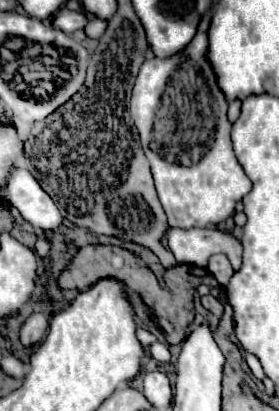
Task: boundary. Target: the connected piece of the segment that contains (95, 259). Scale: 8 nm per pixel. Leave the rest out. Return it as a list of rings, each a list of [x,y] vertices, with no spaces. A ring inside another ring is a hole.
[[[87,245],[87,247],[81,247],[75,253],[75,257],[69,261],[69,267],[61,275],[59,283],[63,283],[67,289],[69,287],[89,287],[91,283],[95,283],[95,279],[101,279],[101,277],[121,279],[123,283],[127,283],[127,287],[131,291],[137,291],[143,297],[145,305],[153,311],[153,315],[155,315],[159,327],[163,329],[169,345],[177,345],[187,337],[187,327],[193,323],[193,317],[195,317],[195,311],[193,311],[195,287],[199,283],[217,285],[215,277],[207,269],[197,267],[197,265],[177,265],[177,273],[175,273],[175,269],[171,271],[171,289],[161,287],[157,277],[153,275],[153,271],[145,263],[141,263],[137,253],[127,251],[119,245]]]

